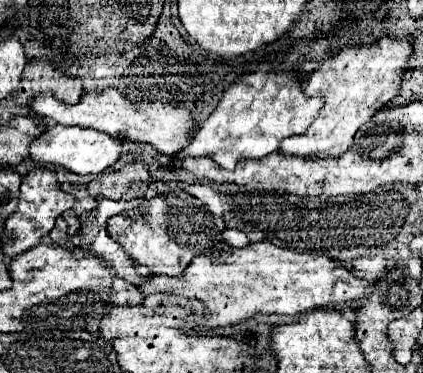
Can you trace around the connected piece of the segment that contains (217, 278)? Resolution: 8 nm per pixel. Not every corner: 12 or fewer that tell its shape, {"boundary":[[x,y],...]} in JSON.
{"boundary":[[261,241],[195,257],[145,295],[201,299],[217,329],[363,299],[327,255]]}

